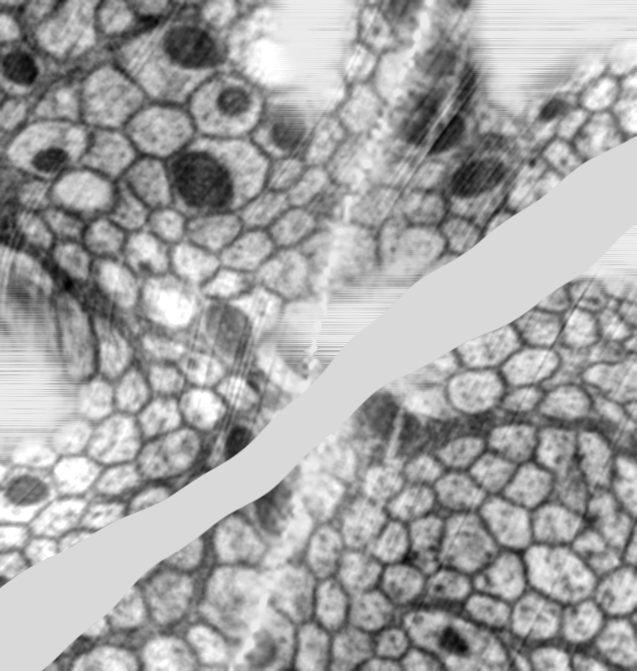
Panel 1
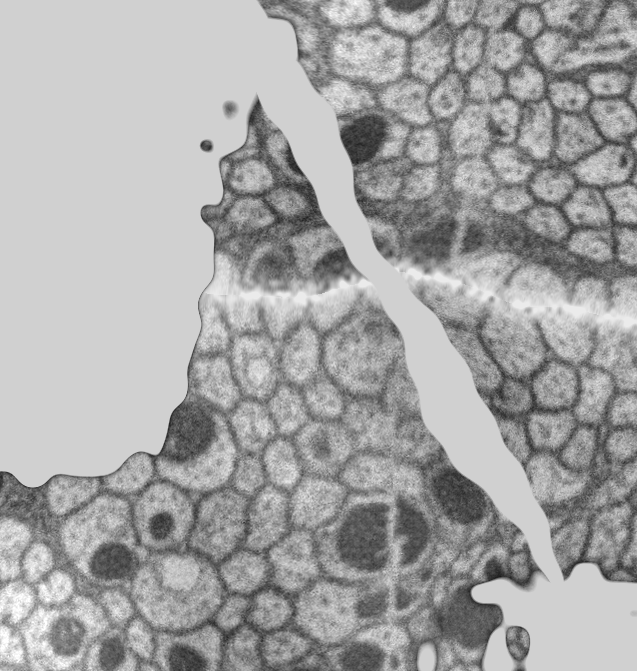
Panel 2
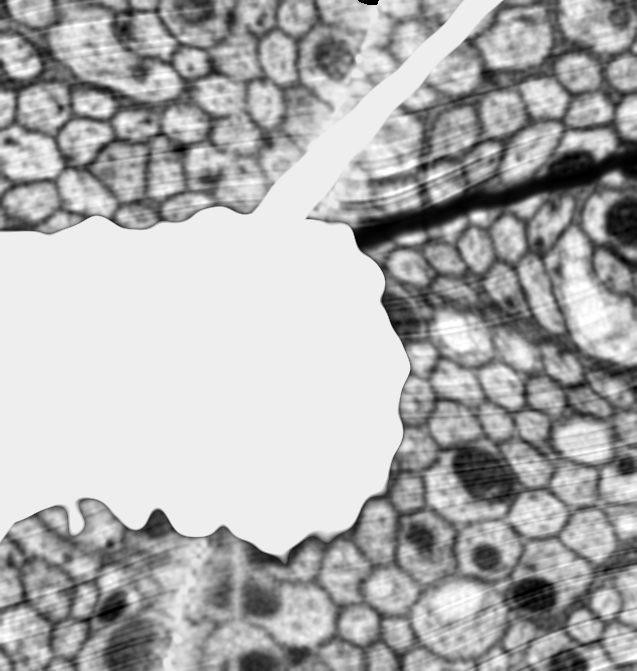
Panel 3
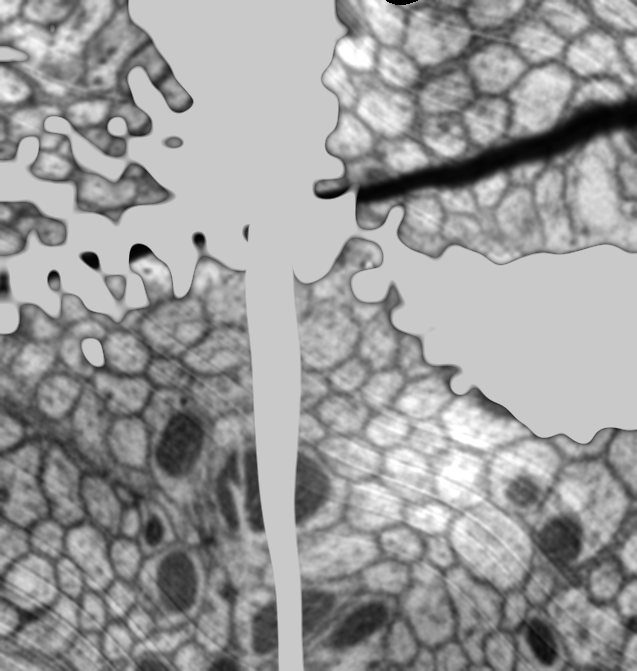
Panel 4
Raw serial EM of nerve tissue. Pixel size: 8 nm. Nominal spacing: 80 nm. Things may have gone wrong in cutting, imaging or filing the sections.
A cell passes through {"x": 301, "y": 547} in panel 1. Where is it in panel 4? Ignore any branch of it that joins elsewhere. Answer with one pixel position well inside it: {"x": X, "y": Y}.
{"x": 351, "y": 135}

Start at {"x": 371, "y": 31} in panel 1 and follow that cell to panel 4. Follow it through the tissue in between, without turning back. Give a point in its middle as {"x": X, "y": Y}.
{"x": 391, "y": 577}

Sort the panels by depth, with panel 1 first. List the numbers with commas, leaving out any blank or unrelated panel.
1, 3, 2, 4

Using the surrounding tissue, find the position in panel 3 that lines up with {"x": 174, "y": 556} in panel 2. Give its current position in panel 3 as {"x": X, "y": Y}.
{"x": 467, "y": 585}

